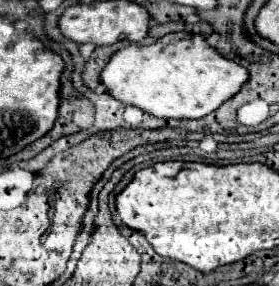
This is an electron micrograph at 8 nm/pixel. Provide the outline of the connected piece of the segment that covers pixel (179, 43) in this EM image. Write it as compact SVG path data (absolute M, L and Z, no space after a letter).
M189 32L167 34L149 46L129 44L117 50L99 74L107 94L111 94L117 102L135 106L157 118L175 120L207 116L225 100L235 96L247 78L249 72L245 68L223 58L201 34Z

